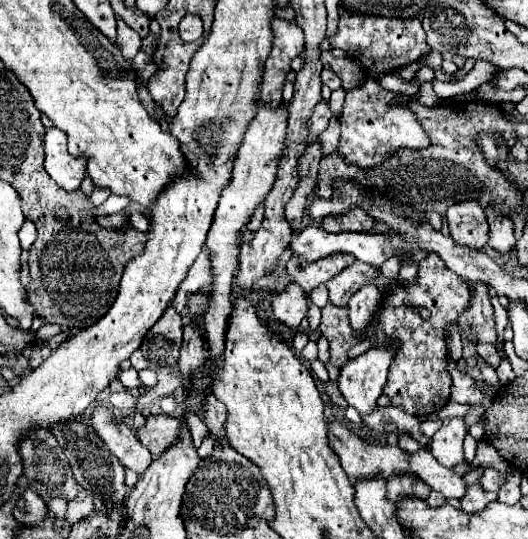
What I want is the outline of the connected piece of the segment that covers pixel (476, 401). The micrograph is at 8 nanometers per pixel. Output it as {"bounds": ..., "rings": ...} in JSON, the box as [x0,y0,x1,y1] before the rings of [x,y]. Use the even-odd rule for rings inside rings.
{"bounds":[449,359,495,410],"rings":[[[449,359],[449,373],[453,375],[453,387],[451,387],[451,401],[457,401],[457,403],[473,403],[473,405],[479,405],[484,407],[484,410],[489,409],[492,406],[492,401],[495,396],[489,396],[484,394],[477,387],[477,379],[473,379],[471,375],[465,375],[457,369],[455,361]]]}

